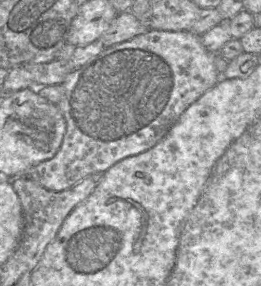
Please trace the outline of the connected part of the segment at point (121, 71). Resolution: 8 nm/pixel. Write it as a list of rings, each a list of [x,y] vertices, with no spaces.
[[[151,29],[130,40],[105,48],[100,54],[91,58],[86,64],[79,68],[75,68],[69,75],[67,75],[62,83],[64,96],[57,104],[57,107],[66,121],[66,132],[62,144],[53,158],[45,160],[31,168],[28,171],[27,176],[47,190],[63,191],[73,187],[89,175],[104,173],[117,162],[152,148],[166,135],[170,128],[177,122],[181,114],[205,92],[215,86],[221,79],[215,66],[215,57],[217,53],[211,53],[203,46],[201,36],[202,35],[196,35],[189,30],[164,31]]]

